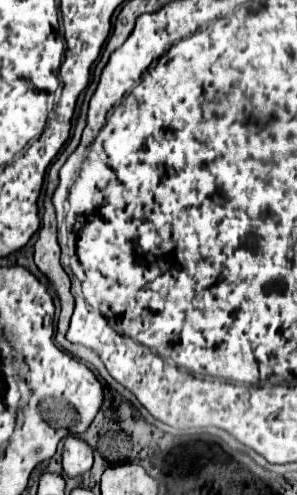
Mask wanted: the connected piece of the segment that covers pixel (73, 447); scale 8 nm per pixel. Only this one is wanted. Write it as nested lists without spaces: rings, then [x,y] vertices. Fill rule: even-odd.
[[[68,436],[64,442],[62,454],[64,474],[70,478],[78,478],[92,468],[92,448],[78,436]]]

